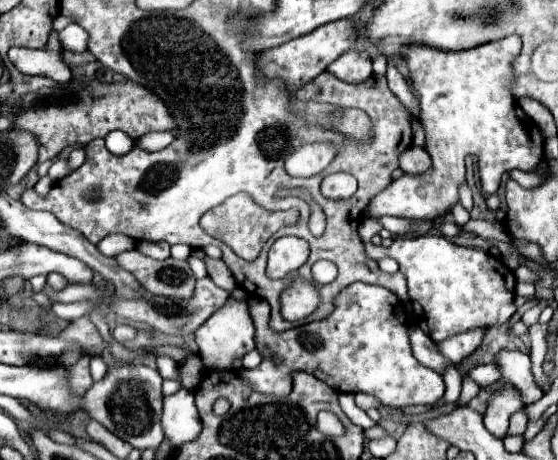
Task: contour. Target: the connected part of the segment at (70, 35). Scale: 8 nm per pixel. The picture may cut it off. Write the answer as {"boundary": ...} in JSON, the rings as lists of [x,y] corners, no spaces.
{"boundary":[[[69,24],[67,28],[63,28],[59,32],[59,40],[61,40],[61,46],[71,52],[87,50],[87,32],[77,24]]]}

